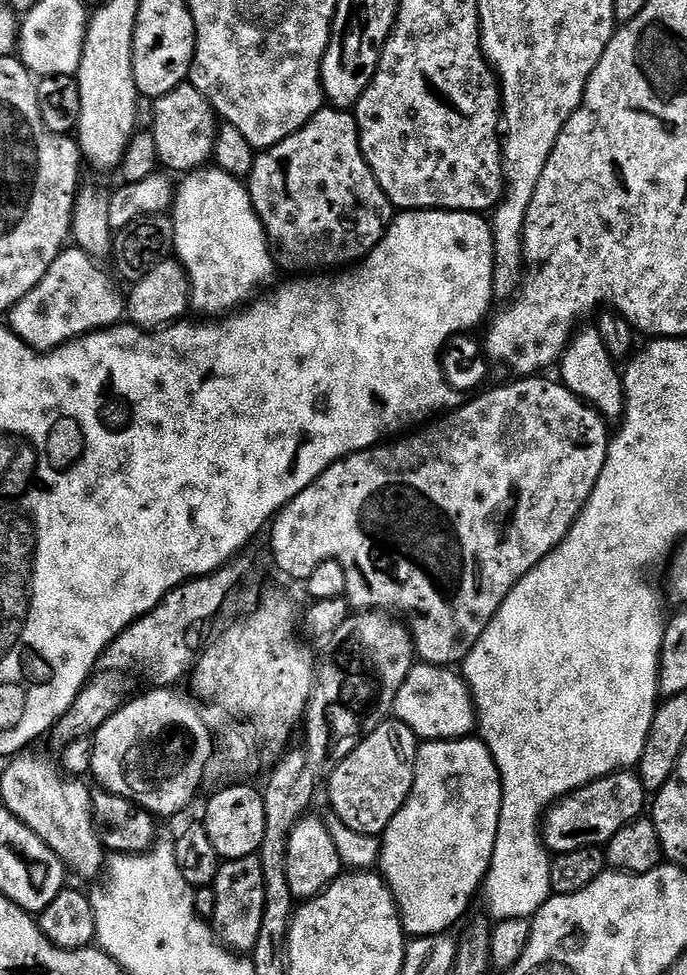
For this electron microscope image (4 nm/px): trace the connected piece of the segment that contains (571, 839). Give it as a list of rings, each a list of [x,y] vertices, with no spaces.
[[[628,770],[613,772],[580,789],[578,798],[570,795],[570,802],[559,801],[547,813],[542,835],[549,849],[556,854],[607,846],[626,825],[645,815],[644,803],[648,799],[649,793],[645,791],[639,775]]]

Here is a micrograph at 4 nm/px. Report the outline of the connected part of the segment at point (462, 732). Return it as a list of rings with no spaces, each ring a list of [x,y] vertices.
[[[418,662],[403,682],[394,703],[394,716],[410,726],[417,739],[426,742],[463,739],[473,733],[474,728],[469,724],[472,714],[469,704],[471,691],[467,681],[459,673],[453,672],[453,669],[443,665]]]

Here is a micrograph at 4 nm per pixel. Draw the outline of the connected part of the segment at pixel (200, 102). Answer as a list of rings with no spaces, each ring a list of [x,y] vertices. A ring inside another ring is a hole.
[[[189,86],[175,88],[155,101],[156,132],[154,139],[159,157],[176,172],[191,174],[203,169],[213,159],[217,149],[218,127],[212,104],[200,92]],[[207,160],[209,160],[207,162]]]

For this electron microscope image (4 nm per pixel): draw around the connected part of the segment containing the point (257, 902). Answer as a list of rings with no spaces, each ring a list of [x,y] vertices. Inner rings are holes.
[[[259,855],[221,863],[214,885],[216,891],[215,931],[229,949],[240,954],[255,953],[267,906],[267,878]]]

